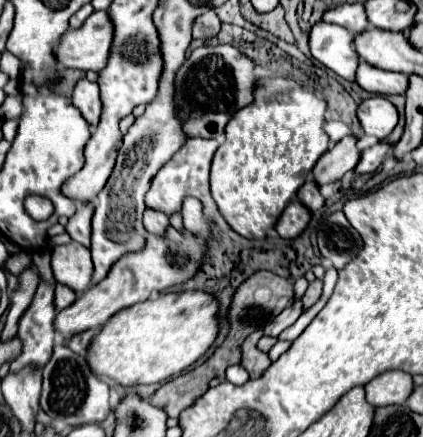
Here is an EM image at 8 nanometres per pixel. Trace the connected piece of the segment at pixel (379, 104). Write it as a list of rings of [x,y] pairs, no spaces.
[[[372,96],[358,104],[358,120],[364,134],[384,140],[398,124],[398,112],[384,96]]]

